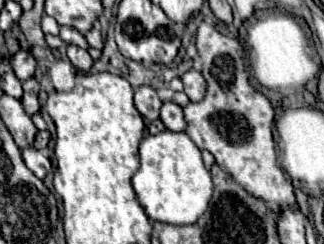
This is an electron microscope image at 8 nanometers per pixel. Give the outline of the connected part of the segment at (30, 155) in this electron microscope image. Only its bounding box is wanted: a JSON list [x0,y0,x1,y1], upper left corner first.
[22,148,52,180]

